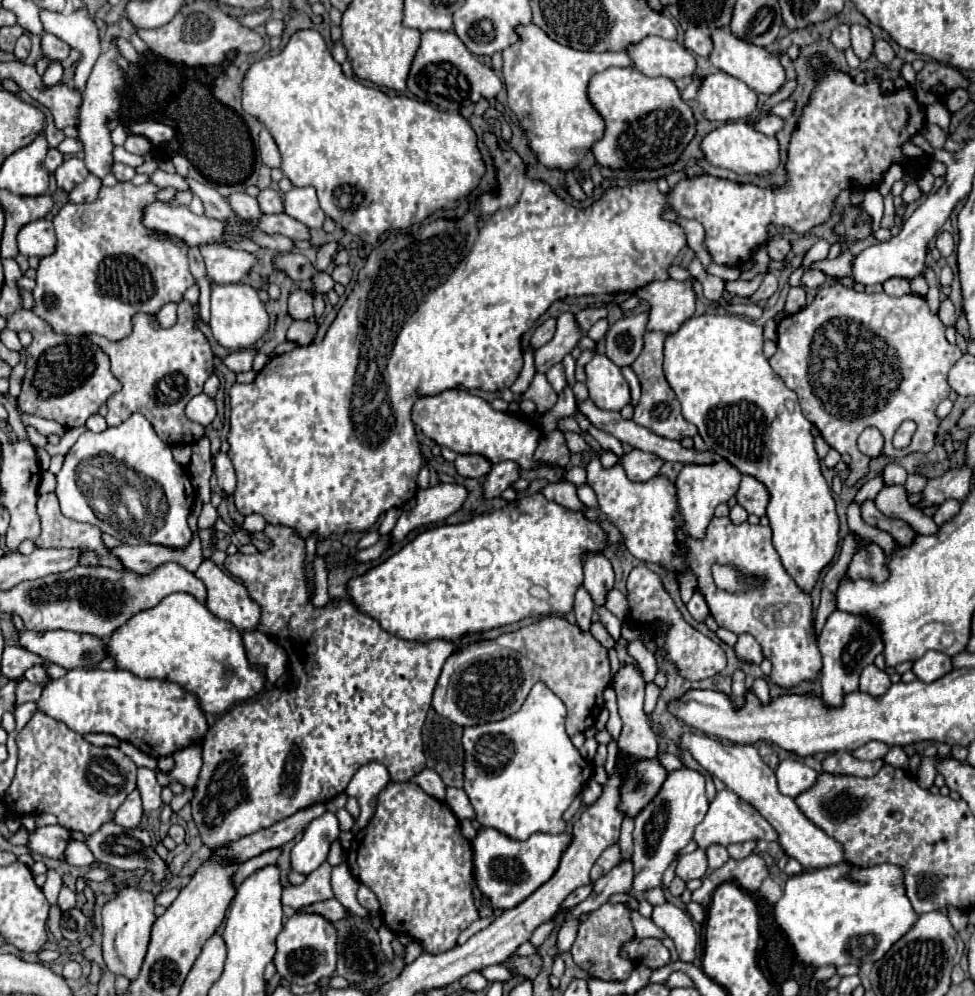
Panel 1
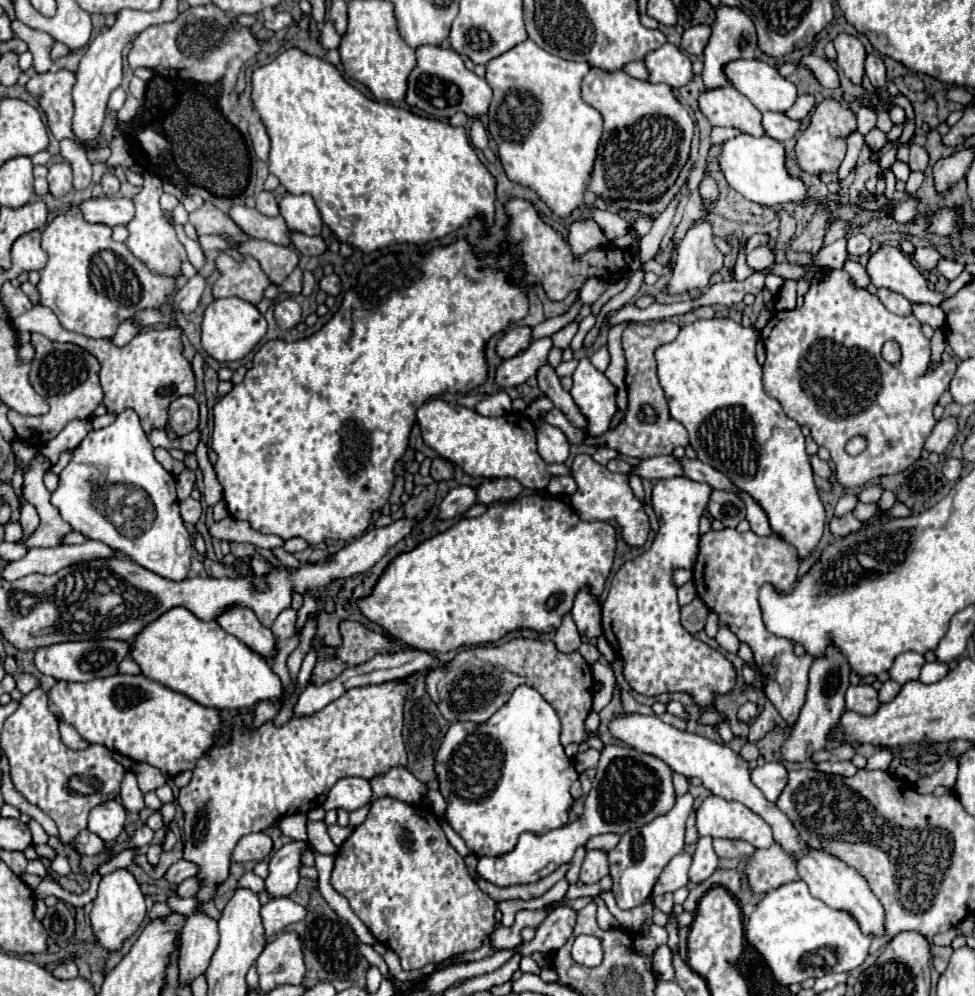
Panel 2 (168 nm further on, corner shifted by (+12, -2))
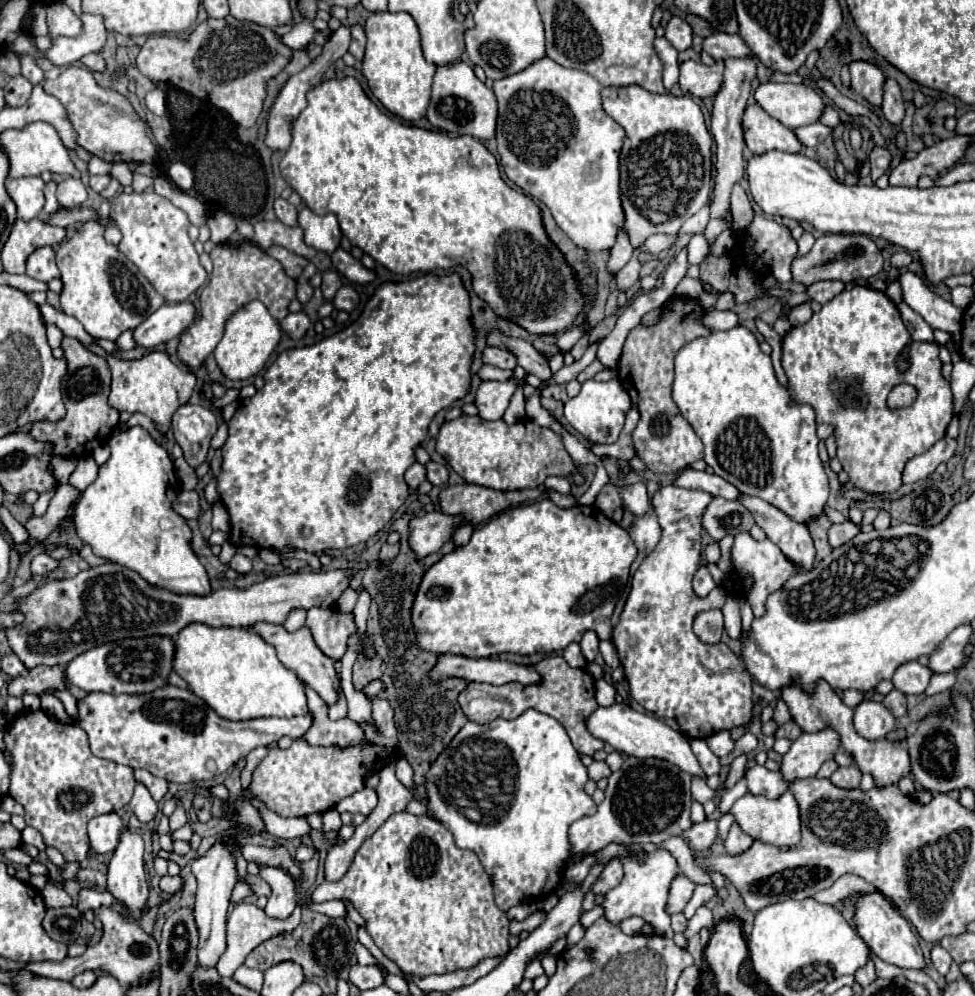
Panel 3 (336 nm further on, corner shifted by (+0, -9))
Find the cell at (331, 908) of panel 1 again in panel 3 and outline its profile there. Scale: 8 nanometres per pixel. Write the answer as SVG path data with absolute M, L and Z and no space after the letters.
M238 903L234 907L231 914L227 917L226 953L220 957L216 971L220 973L220 977L232 977L234 971L244 963L244 959L252 953L254 947L258 947L260 943L278 937L278 935L286 935L292 933L296 927L300 925L300 907L294 909L294 913L288 919L272 919L268 915L264 915L264 911L260 911L256 905L252 903Z

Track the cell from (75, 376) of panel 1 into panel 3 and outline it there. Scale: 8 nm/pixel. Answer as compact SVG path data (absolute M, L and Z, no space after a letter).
M64 337L62 341L64 359L68 361L68 371L62 379L62 399L66 405L66 417L60 423L34 423L28 435L36 441L50 443L54 455L64 457L86 457L96 443L106 443L112 429L118 425L118 411L108 405L110 393L110 367L106 359L90 353L78 339Z

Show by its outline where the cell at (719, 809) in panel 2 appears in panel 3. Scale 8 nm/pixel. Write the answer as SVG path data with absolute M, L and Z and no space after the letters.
M786 791L778 799L766 799L760 795L756 797L752 793L746 793L732 805L730 813L734 815L736 823L740 823L740 829L752 839L760 839L774 847L792 847L800 841L800 813L798 813L796 799L790 791Z

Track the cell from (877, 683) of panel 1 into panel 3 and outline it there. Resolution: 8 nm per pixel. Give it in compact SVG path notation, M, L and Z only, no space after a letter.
M862 701L856 709L854 709L854 727L856 731L870 739L884 739L886 733L890 733L894 729L896 719L892 717L892 713L878 701Z

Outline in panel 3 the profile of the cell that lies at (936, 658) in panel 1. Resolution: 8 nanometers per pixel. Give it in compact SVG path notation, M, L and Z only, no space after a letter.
M908 661L896 669L892 683L898 691L906 695L918 695L918 693L924 693L924 689L928 687L930 675L932 673L928 671L926 665L920 665L918 661Z

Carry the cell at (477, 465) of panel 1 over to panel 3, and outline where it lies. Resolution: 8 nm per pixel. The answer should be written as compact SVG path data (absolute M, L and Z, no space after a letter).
M430 461L430 463L426 465L426 469L428 469L426 479L428 479L432 485L442 487L442 485L446 485L446 483L448 483L448 469L446 469L446 465Z

